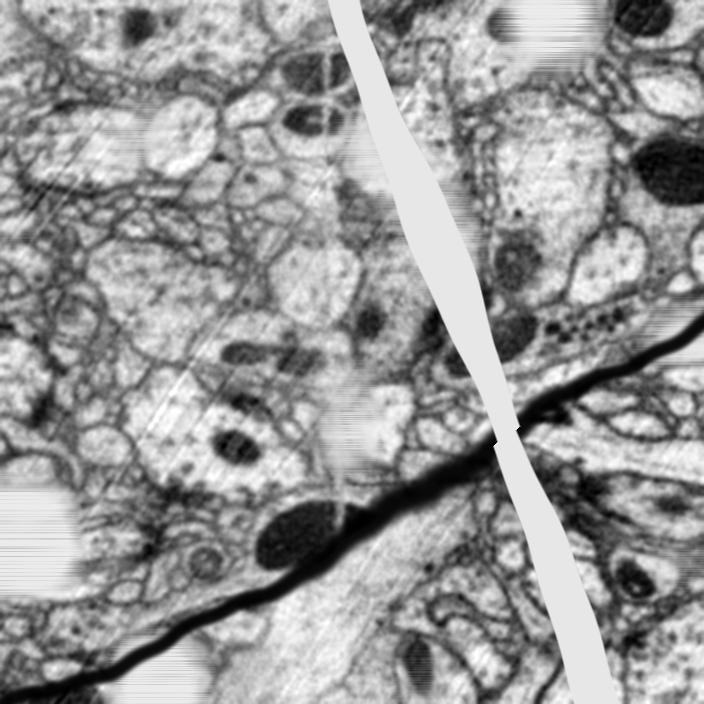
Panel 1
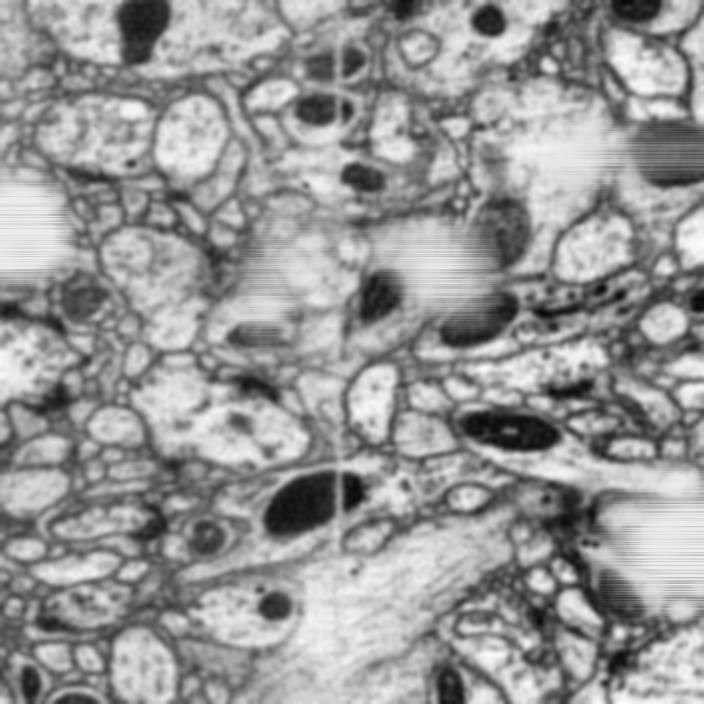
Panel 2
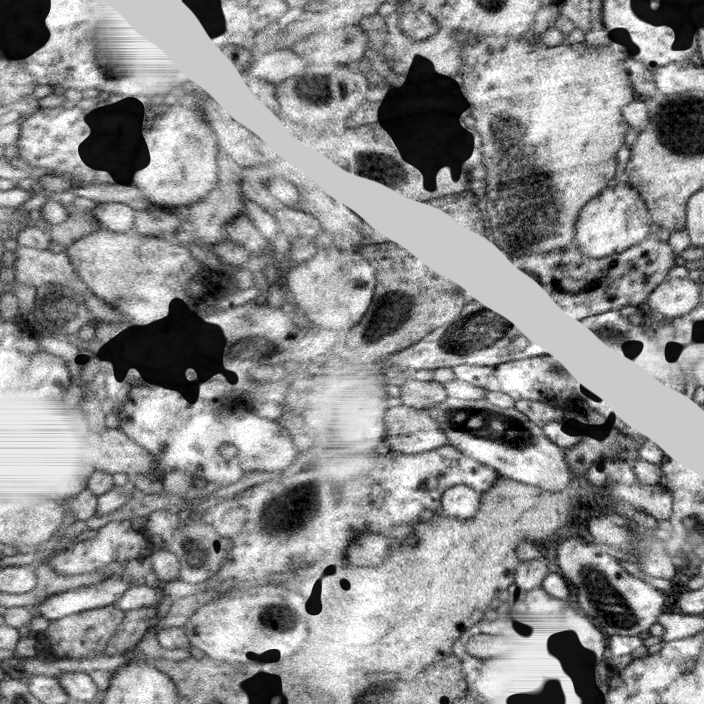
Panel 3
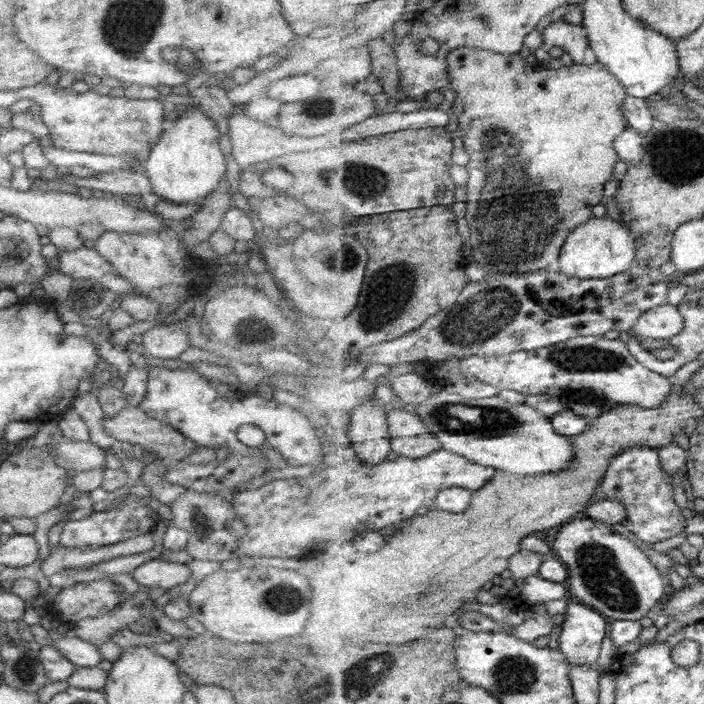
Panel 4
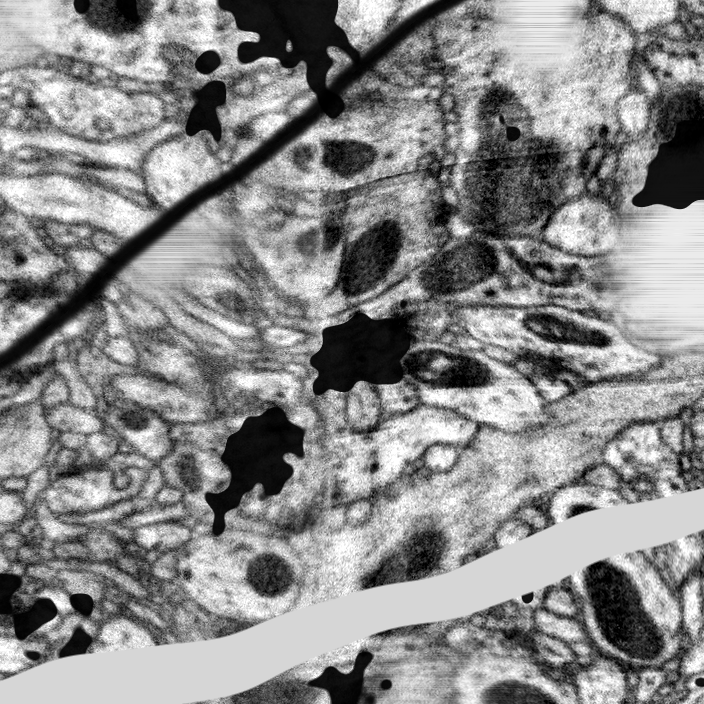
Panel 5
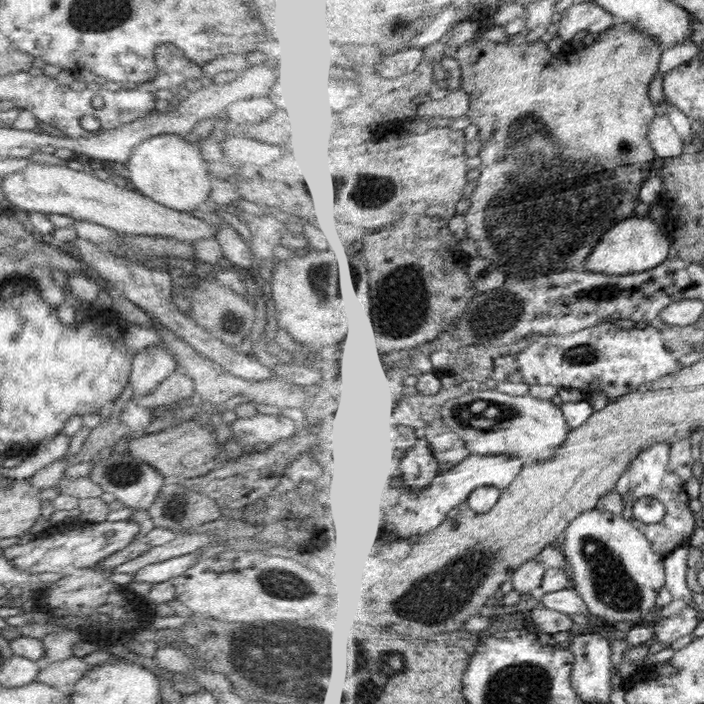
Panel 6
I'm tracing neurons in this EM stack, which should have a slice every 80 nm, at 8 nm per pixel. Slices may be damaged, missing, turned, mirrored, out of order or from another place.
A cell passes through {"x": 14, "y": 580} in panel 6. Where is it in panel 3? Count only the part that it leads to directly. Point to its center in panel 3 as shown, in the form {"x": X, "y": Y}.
{"x": 12, "y": 580}

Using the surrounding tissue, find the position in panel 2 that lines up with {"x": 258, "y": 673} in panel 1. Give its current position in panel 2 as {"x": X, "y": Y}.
{"x": 280, "y": 681}

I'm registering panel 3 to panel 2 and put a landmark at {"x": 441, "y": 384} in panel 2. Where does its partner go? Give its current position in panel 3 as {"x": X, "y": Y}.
{"x": 439, "y": 385}

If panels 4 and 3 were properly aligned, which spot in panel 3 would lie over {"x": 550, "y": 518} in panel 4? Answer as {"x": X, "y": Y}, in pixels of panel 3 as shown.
{"x": 544, "y": 530}

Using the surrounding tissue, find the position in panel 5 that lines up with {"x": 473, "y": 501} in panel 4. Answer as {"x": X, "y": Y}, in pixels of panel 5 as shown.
{"x": 463, "y": 461}

